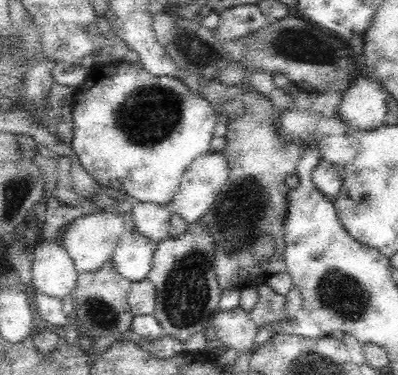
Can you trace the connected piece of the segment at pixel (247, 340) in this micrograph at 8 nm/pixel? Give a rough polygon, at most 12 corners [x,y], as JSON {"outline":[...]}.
{"outline":[[236,307],[219,311],[211,326],[238,353],[254,348],[258,326]]}

